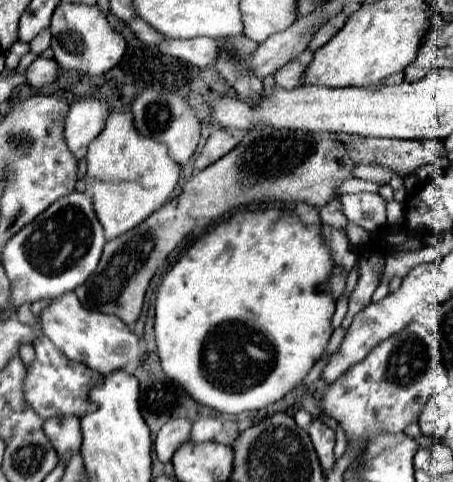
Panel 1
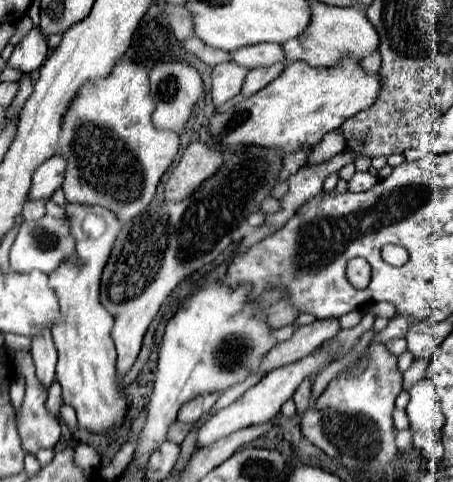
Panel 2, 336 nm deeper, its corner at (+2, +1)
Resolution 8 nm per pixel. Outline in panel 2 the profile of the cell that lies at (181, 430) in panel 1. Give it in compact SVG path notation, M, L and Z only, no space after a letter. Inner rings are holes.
M210 394L210 396L200 396L200 398L184 404L182 410L178 412L178 422L182 422L182 424L194 424L194 422L198 422L200 416L204 412L208 412L214 406L216 400L218 400L218 394Z

